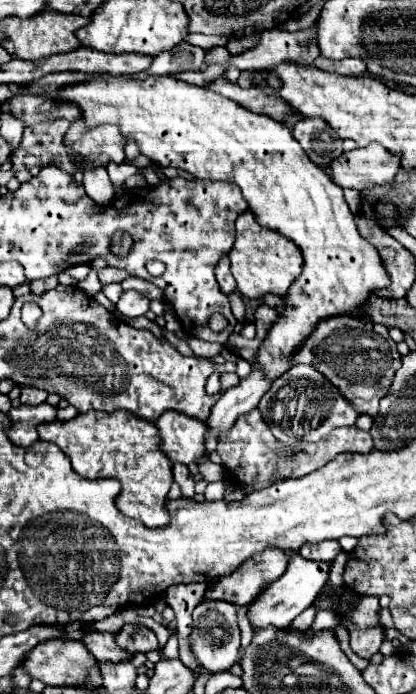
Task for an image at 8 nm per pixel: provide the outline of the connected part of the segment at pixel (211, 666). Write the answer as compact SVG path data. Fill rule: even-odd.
M203 599L194 609L192 650L207 672L211 674L227 671L239 653L239 625L237 625L237 607L233 603L222 600ZM211 607L215 607L215 617L211 615Z

